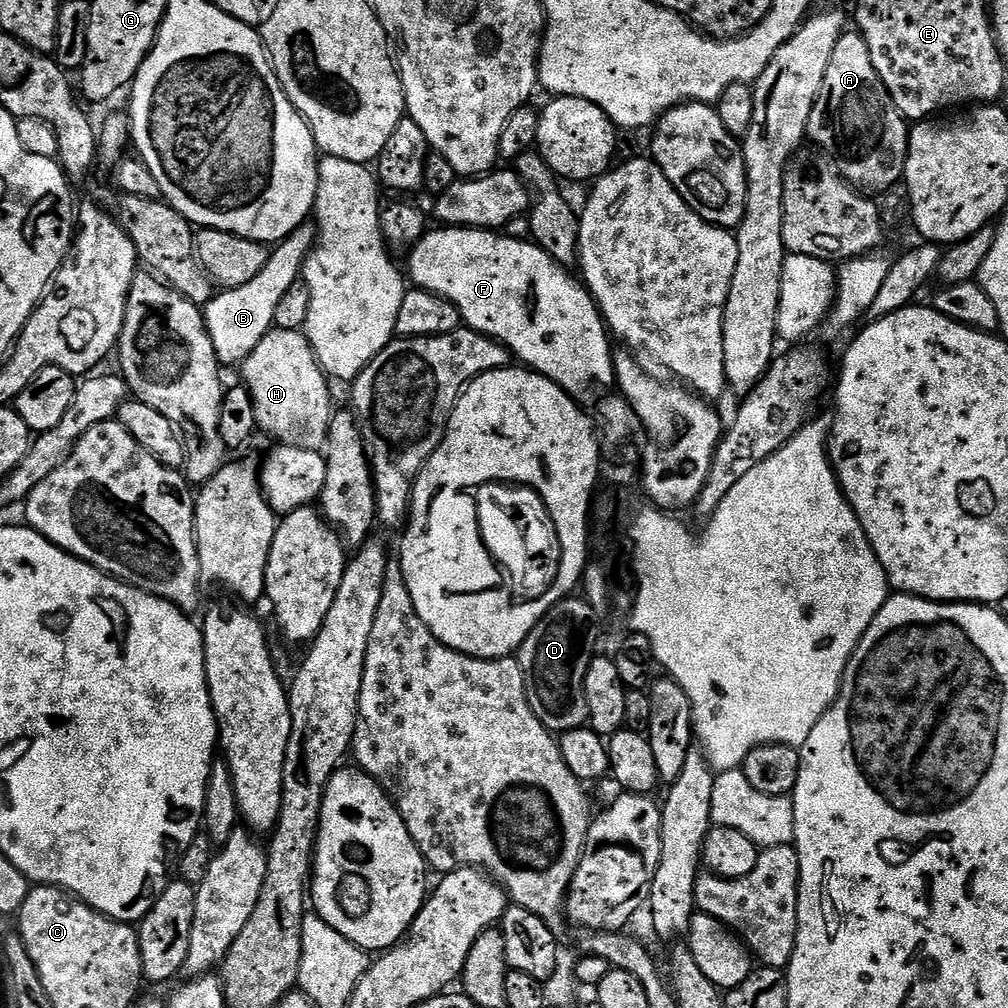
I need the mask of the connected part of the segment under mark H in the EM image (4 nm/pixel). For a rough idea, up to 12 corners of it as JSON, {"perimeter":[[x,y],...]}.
{"perimeter":[[273,327],[242,384],[273,441],[325,447],[330,380],[303,331]]}

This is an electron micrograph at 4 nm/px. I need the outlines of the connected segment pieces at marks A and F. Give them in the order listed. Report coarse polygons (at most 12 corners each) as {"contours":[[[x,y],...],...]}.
{"contours":[[[859,32],[830,54],[807,139],[861,193],[901,183],[909,121]],[[436,226],[407,275],[573,398],[616,379],[596,299],[531,239]]]}

